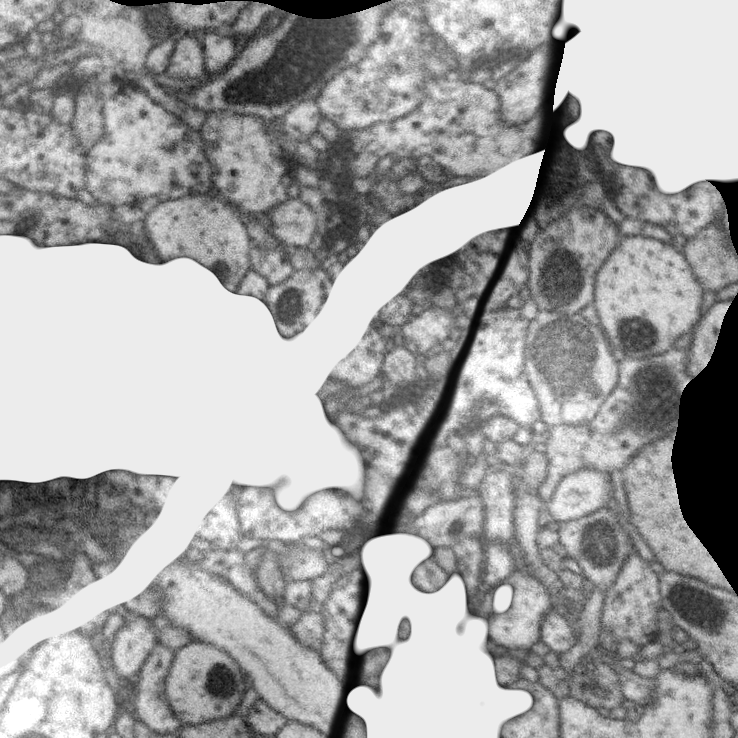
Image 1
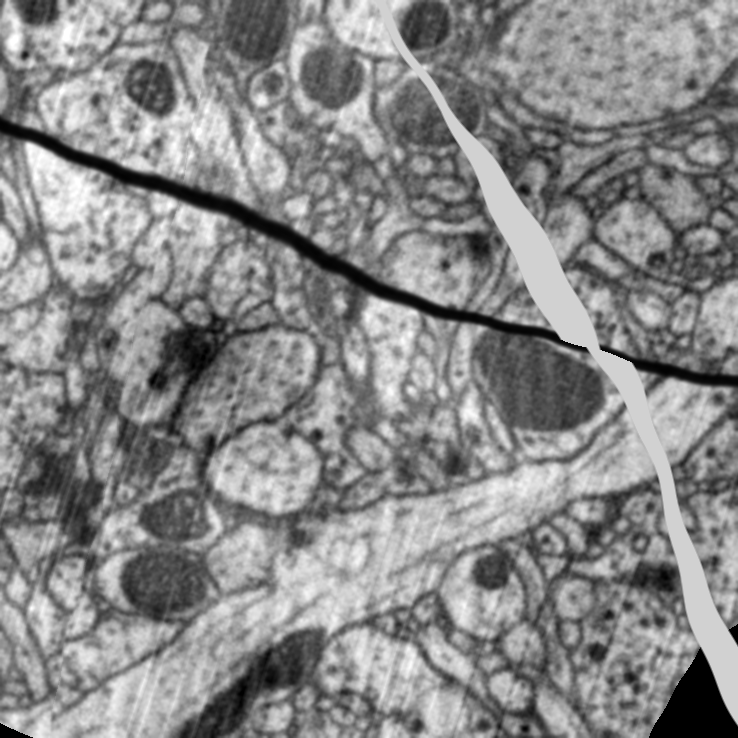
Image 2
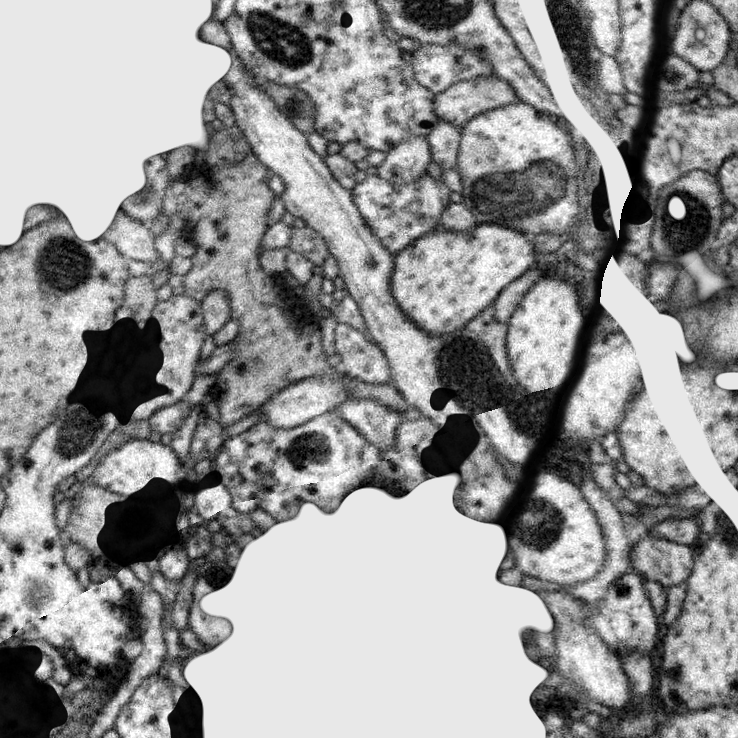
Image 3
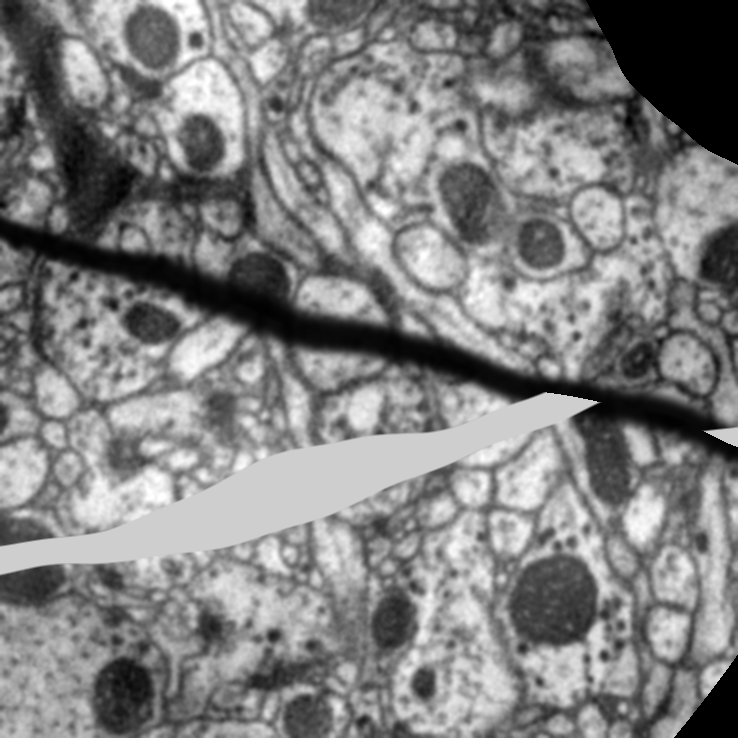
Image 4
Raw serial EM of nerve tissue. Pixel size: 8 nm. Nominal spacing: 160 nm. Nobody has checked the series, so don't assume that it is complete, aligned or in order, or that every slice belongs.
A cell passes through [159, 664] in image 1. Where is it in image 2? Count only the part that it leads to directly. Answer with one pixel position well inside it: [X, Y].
[523, 644]

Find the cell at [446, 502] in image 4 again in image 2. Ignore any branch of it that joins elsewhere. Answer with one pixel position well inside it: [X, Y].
[238, 283]

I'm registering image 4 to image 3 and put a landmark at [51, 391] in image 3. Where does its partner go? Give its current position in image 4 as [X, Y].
[16, 615]

